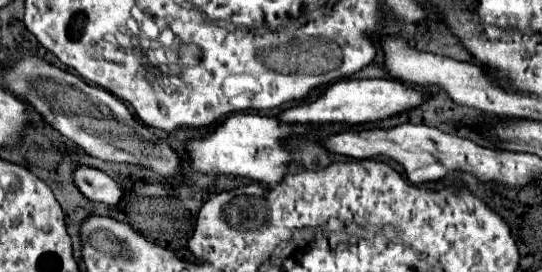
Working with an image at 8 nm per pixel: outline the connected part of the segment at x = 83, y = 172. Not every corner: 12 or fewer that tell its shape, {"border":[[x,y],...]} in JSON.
{"border":[[79,167],[75,183],[87,199],[117,205],[125,195],[107,173]]}

